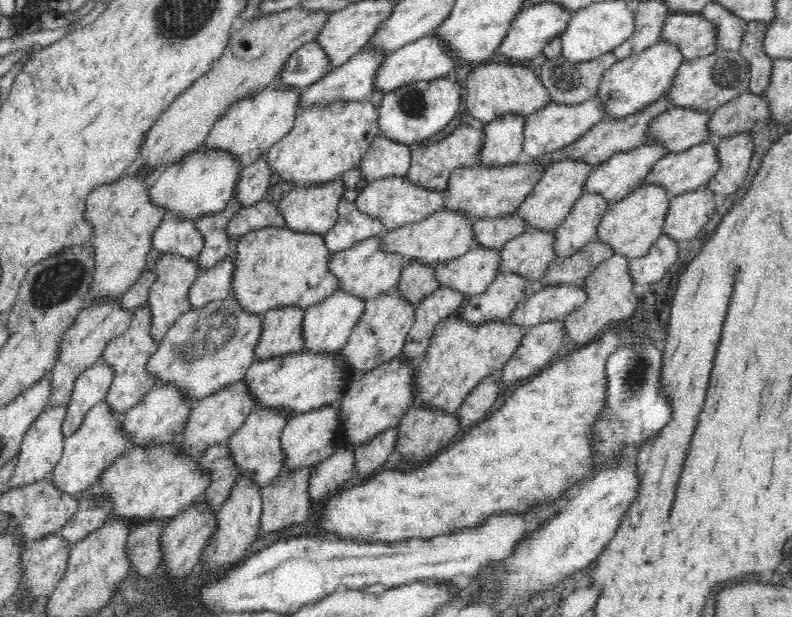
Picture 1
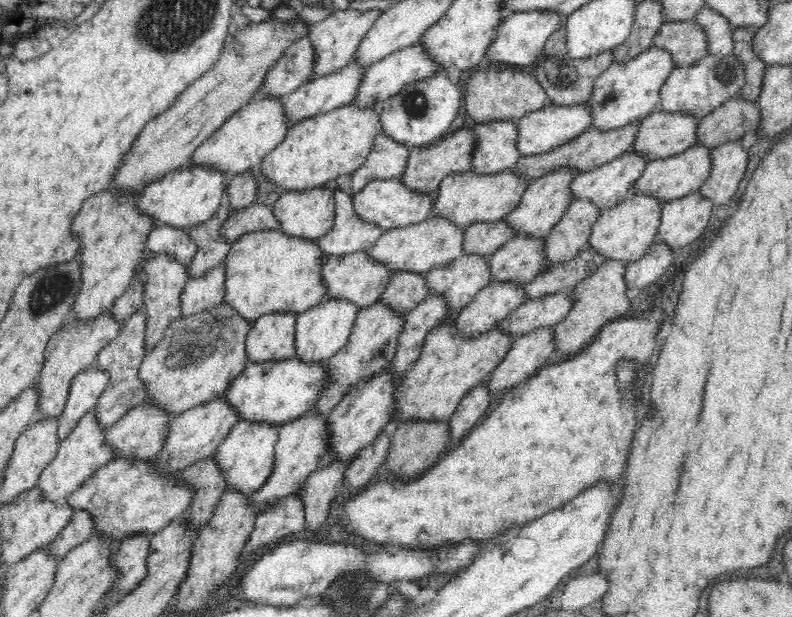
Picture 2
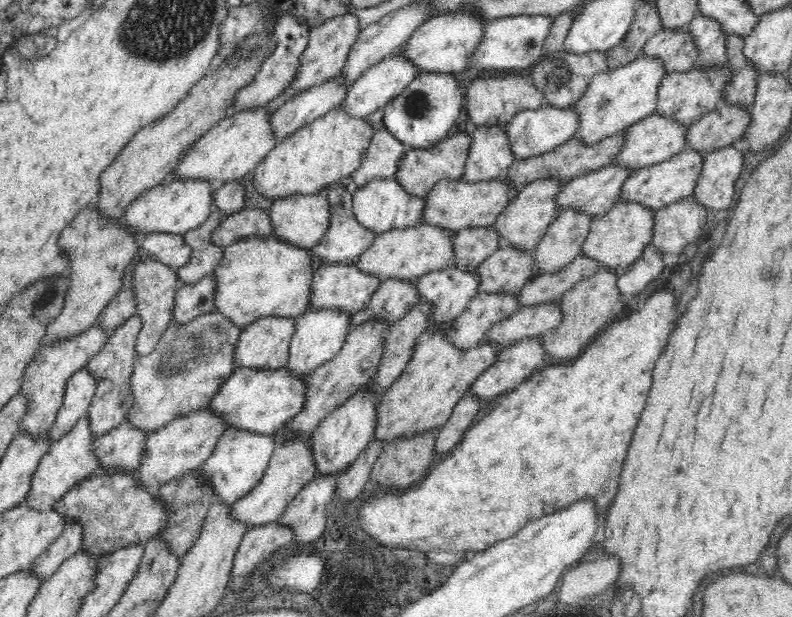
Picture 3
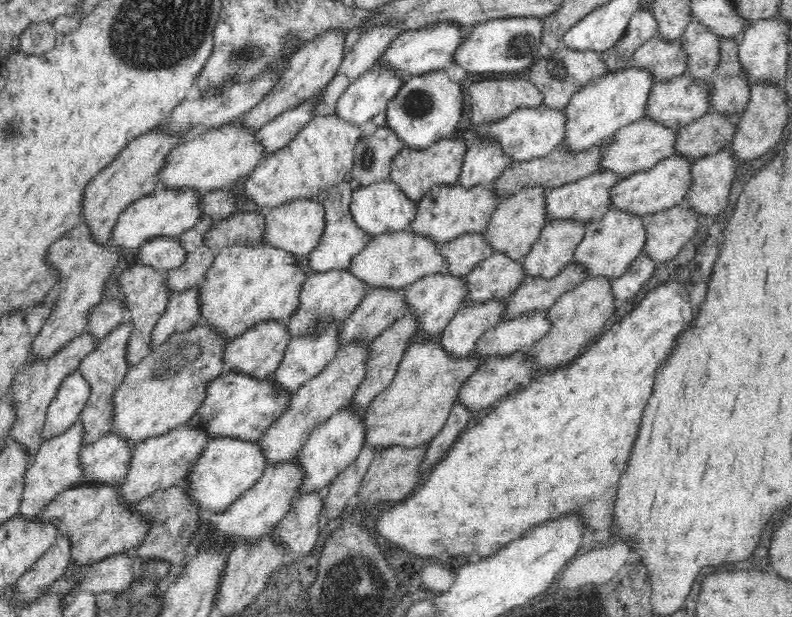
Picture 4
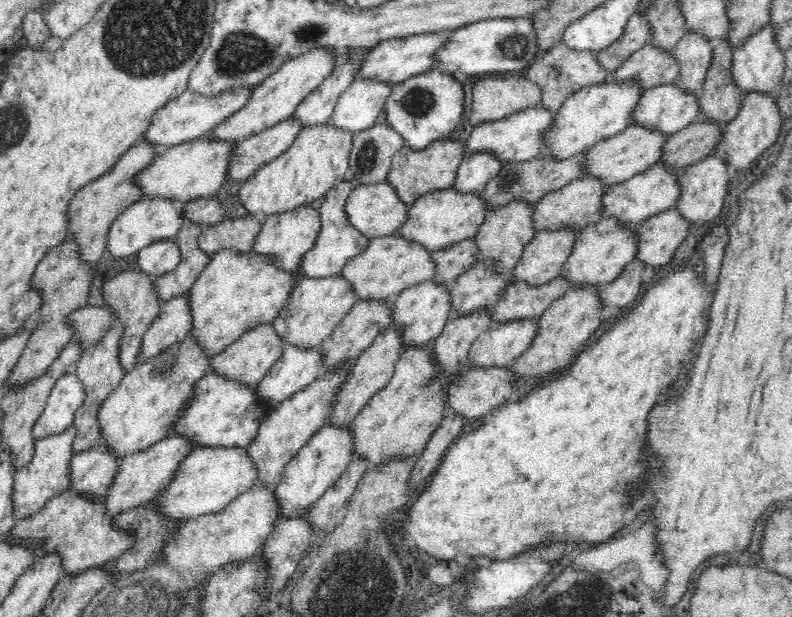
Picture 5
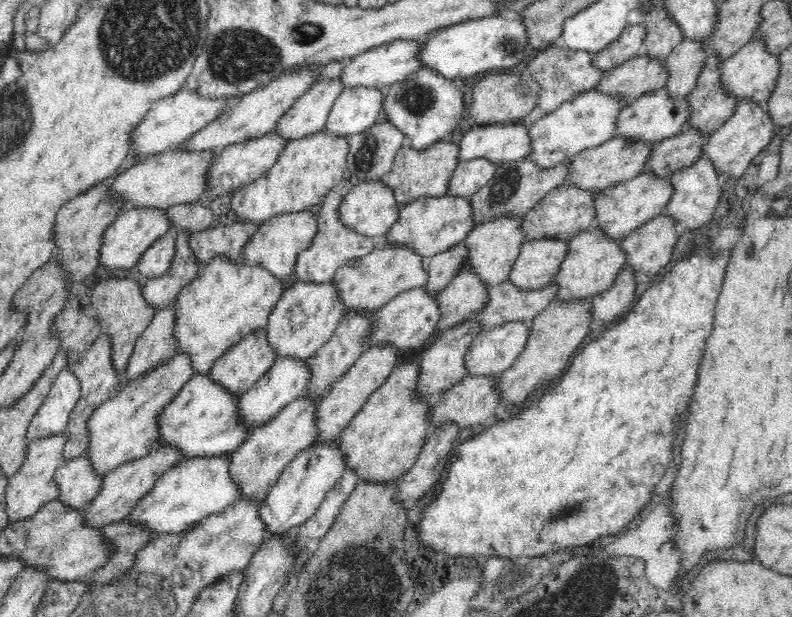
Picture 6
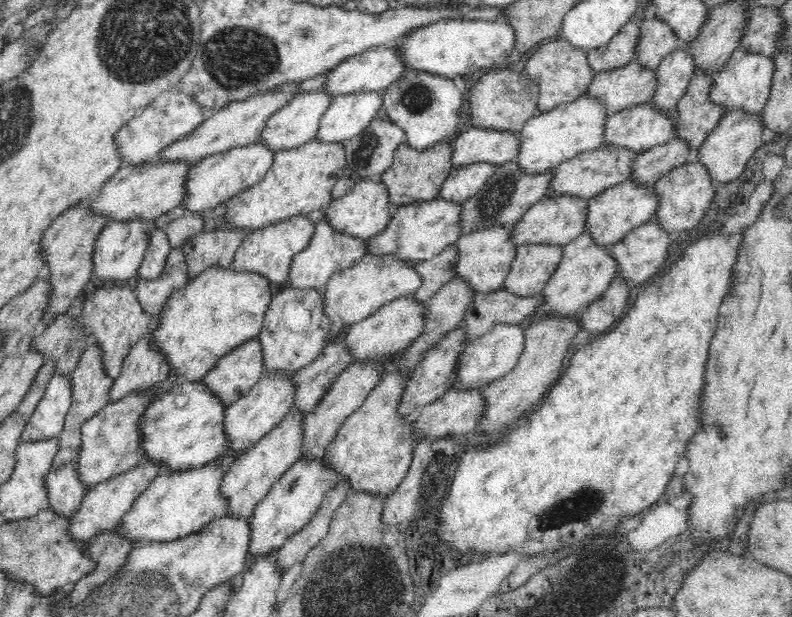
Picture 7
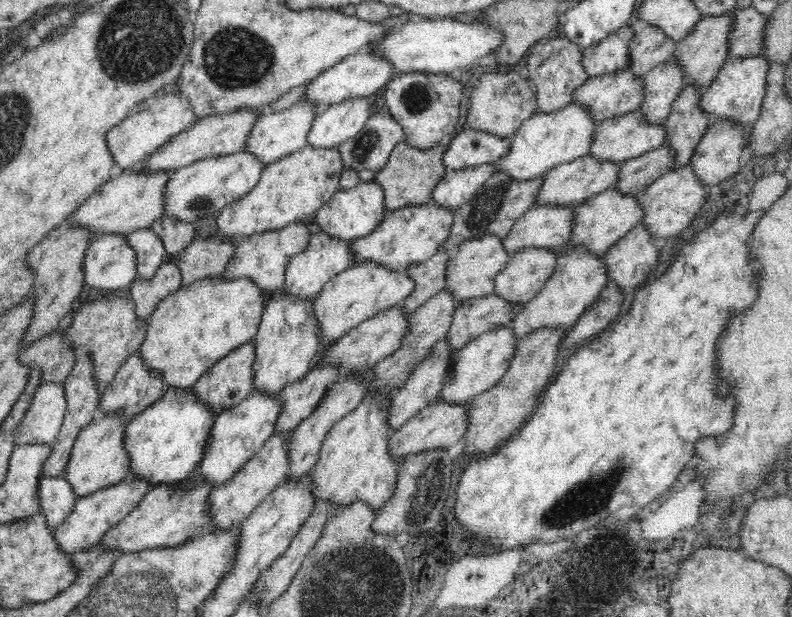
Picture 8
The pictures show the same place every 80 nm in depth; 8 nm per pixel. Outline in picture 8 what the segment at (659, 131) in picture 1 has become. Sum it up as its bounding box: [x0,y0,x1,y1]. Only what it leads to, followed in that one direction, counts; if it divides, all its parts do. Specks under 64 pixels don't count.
[534,154,622,207]

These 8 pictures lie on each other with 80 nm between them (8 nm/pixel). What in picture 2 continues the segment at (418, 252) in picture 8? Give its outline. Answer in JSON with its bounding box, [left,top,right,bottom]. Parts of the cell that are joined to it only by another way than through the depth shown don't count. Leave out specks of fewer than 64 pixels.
[432,169,530,228]

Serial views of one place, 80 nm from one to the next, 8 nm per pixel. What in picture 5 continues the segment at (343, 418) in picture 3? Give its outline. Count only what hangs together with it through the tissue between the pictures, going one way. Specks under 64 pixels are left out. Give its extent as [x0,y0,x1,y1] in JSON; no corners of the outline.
[276,423,354,516]

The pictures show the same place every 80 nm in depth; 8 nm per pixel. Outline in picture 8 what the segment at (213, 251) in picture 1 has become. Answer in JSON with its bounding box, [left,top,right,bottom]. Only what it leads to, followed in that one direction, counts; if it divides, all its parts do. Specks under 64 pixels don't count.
[130,255,182,319]

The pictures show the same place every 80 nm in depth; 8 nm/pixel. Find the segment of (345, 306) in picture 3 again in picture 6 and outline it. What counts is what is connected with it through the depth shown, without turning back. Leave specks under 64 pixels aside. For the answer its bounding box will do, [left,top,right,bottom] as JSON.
[266,280,345,360]

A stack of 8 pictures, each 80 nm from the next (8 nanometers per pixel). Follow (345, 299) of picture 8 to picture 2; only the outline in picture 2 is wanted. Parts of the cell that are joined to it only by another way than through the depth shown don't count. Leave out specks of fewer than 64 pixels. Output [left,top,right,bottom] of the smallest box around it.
[369,216,464,272]

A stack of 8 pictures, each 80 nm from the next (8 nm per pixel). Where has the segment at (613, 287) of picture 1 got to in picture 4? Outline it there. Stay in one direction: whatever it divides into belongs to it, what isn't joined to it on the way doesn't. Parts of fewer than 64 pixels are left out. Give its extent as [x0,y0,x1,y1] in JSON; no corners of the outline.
[528,276,615,370]

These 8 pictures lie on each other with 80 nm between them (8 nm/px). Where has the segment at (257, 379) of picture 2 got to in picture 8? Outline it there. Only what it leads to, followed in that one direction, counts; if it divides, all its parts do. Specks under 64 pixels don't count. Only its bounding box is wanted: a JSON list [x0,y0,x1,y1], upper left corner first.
[125,387,218,487]

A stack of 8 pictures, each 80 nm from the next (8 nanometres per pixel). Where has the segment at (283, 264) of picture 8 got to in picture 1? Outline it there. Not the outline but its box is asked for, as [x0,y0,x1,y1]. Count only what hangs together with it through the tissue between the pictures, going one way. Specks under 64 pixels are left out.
[277,179,346,235]

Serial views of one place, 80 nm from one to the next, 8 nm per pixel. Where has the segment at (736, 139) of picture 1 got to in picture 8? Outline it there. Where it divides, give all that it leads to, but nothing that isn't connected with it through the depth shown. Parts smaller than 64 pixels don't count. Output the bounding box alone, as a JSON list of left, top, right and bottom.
[637,165,708,240]

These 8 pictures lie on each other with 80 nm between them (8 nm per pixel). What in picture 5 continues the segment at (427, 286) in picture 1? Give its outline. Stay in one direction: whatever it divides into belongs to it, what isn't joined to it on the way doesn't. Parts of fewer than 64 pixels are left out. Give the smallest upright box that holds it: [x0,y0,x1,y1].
[321,299,392,370]

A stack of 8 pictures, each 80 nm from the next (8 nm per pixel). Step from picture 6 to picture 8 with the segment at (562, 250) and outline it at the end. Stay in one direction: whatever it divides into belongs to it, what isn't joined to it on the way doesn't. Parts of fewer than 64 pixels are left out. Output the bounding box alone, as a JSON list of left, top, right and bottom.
[494,247,558,305]

